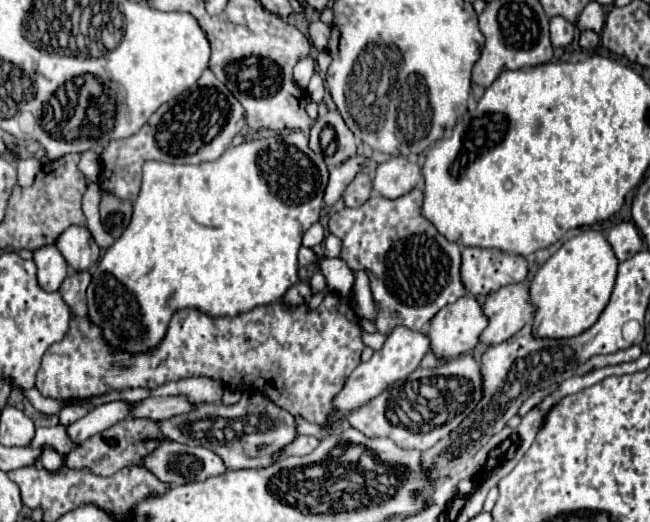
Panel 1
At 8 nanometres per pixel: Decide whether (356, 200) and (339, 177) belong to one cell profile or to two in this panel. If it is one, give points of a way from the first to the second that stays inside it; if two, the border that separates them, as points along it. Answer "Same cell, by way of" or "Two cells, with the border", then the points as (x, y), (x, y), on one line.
Two cells, with the border (341, 201), (342, 195), (344, 194), (346, 187), (352, 182), (352, 179), (354, 179), (354, 177), (356, 177), (356, 175), (359, 172), (364, 170)

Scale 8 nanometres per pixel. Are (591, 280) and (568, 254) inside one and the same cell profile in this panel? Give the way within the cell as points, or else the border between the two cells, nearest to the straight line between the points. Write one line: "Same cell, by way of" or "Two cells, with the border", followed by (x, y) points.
Same cell, by way of (577, 265)

